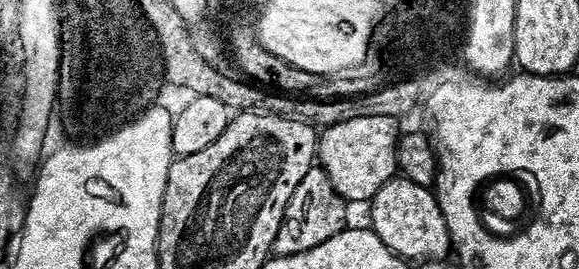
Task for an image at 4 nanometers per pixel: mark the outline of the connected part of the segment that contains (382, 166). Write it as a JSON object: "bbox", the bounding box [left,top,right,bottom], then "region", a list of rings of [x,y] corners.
{"bbox":[316,115,399,202],"region":[[[360,115],[321,130],[316,161],[343,201],[369,202],[376,191],[380,191],[380,187],[384,187],[384,183],[388,183],[398,173],[398,125],[399,122],[388,115]]]}

